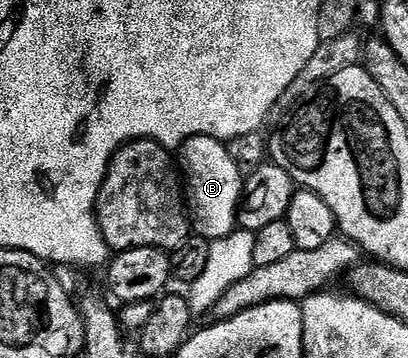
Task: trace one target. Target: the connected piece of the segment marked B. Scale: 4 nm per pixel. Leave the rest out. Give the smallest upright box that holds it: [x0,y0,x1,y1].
[178,137,244,243]

